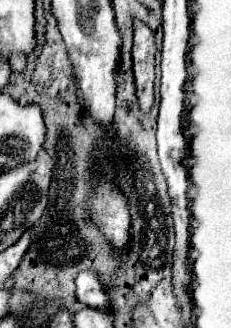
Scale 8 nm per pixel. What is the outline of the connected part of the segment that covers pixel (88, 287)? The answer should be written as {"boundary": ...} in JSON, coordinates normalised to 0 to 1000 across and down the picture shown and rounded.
{"boundary":[[[364,826],[329,845],[329,912],[338,924],[407,942],[468,942],[476,912],[459,905],[424,845],[398,826]]]}

